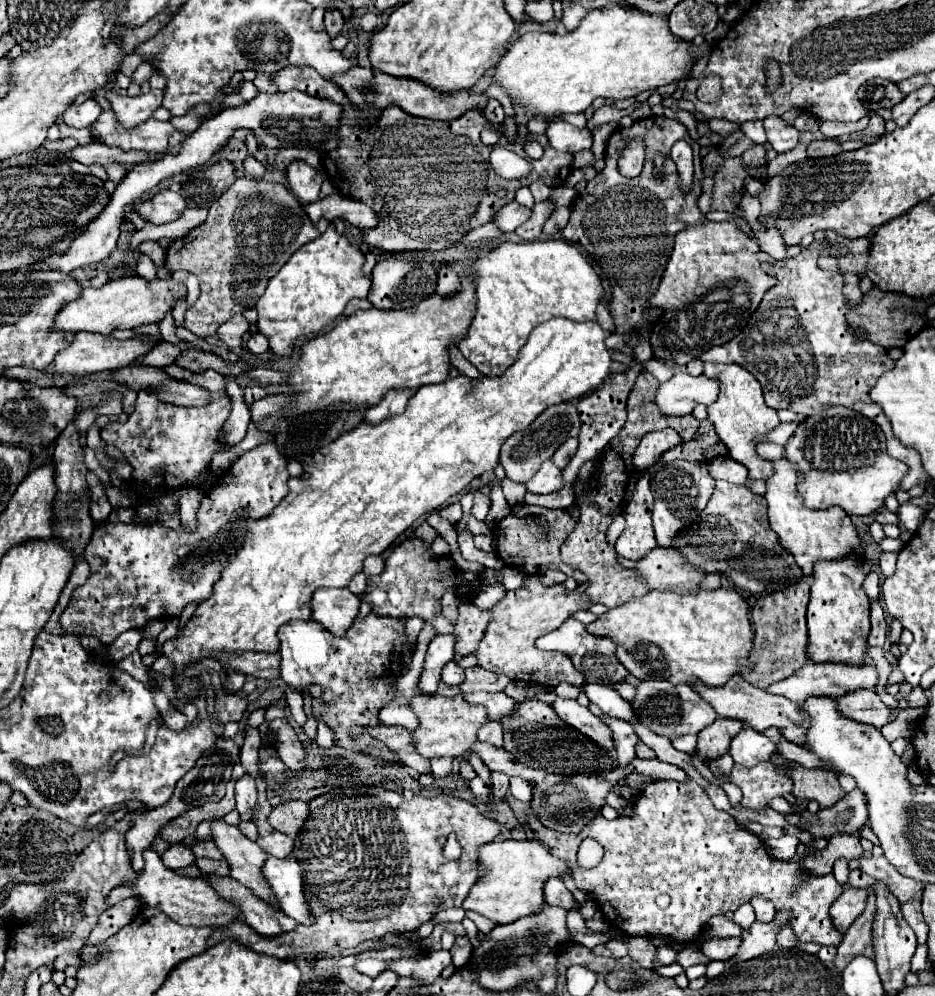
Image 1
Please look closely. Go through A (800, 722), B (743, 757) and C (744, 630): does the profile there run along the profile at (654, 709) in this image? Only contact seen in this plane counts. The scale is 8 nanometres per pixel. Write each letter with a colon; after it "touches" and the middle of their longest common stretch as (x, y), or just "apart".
A: touches (705, 700)
B: apart
C: touches (669, 680)

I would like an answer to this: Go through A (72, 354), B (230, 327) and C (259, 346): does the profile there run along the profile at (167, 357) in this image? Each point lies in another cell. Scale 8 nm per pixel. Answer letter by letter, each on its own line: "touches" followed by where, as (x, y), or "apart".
A: touches (150, 349)
B: apart
C: apart

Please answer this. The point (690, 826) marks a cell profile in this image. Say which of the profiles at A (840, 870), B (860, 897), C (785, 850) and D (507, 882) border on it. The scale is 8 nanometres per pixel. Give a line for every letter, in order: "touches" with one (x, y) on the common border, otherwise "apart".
A: touches (836, 880)
B: touches (830, 913)
C: touches (772, 856)
D: touches (554, 854)

